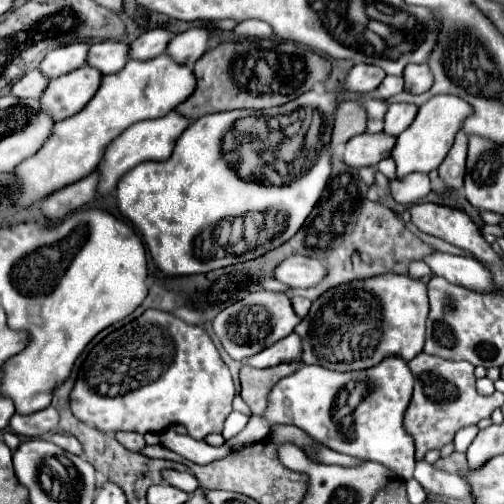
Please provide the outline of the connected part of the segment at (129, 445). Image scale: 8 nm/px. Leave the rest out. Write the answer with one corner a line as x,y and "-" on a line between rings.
116,431
114,437
116,437
116,441
120,441
120,443
122,443
126,449
130,449
130,451
140,451
140,449
146,445
146,441
144,441
144,437
142,437
140,433

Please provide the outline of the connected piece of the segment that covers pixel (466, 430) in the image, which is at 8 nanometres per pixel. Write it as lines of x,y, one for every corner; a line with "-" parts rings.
470,425
470,427
462,427
456,437
454,437
454,445
456,445
456,451
466,451
468,445
474,441
478,433
478,427
476,425

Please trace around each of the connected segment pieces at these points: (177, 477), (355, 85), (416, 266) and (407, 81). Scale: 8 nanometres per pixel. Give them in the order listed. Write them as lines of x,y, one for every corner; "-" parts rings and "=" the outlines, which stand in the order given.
164,469
162,471
162,479
186,493
192,493
196,487
198,487
198,481
194,475
190,473
180,473
180,471
174,471
174,469
=
360,63
360,65
352,67
352,71
346,79
346,89
358,91
358,93
368,93
368,91
374,91
382,83
384,77
386,77
384,69
=
416,261
410,265
410,277
420,279
420,277
432,277
432,269
424,261
=
408,65
404,69
404,91
408,93
424,93
432,87
434,77
430,75
428,65

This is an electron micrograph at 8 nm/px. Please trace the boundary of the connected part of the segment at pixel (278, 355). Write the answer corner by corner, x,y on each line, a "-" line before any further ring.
292,333
284,339
280,339
278,343
274,343
272,347
252,355
248,359
248,365
264,369
264,367
280,365
284,361
294,361
294,363
302,365
302,341
298,341
298,333

